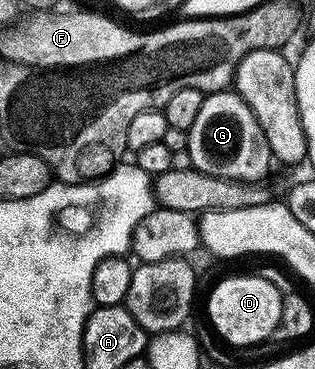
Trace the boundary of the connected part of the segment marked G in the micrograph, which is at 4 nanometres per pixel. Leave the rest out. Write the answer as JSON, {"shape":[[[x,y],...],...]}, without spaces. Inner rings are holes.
{"shape":[[[234,90],[204,95],[203,105],[187,133],[185,153],[190,167],[221,180],[239,180],[242,184],[263,182],[273,165],[269,142],[257,122],[254,110]]]}

